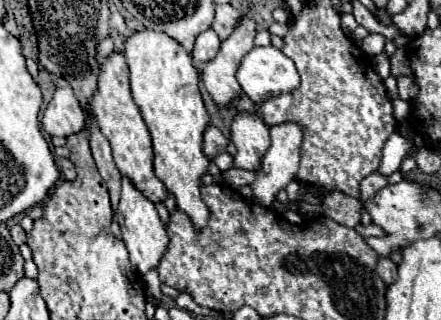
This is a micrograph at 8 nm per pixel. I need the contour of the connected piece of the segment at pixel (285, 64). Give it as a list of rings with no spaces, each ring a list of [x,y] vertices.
[[[272,45],[254,47],[246,53],[236,77],[242,91],[256,105],[280,93],[290,93],[300,85],[294,61]]]

